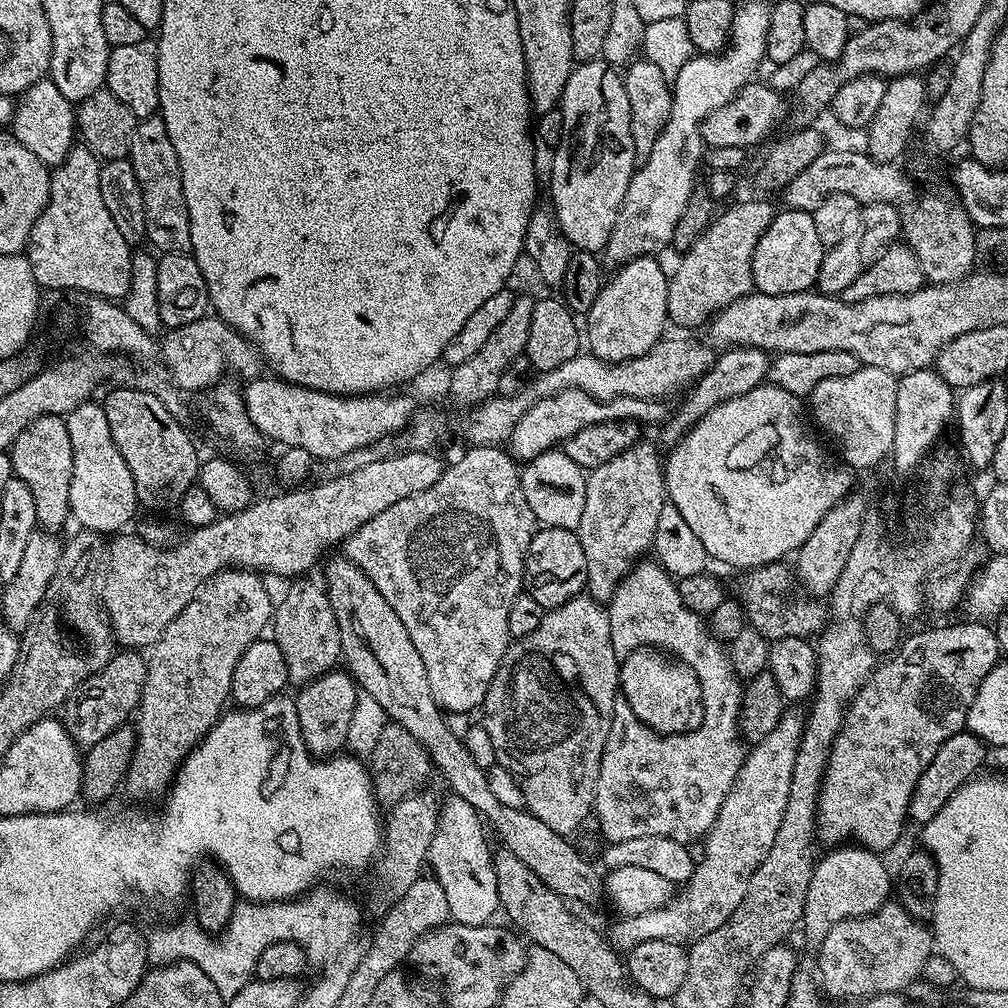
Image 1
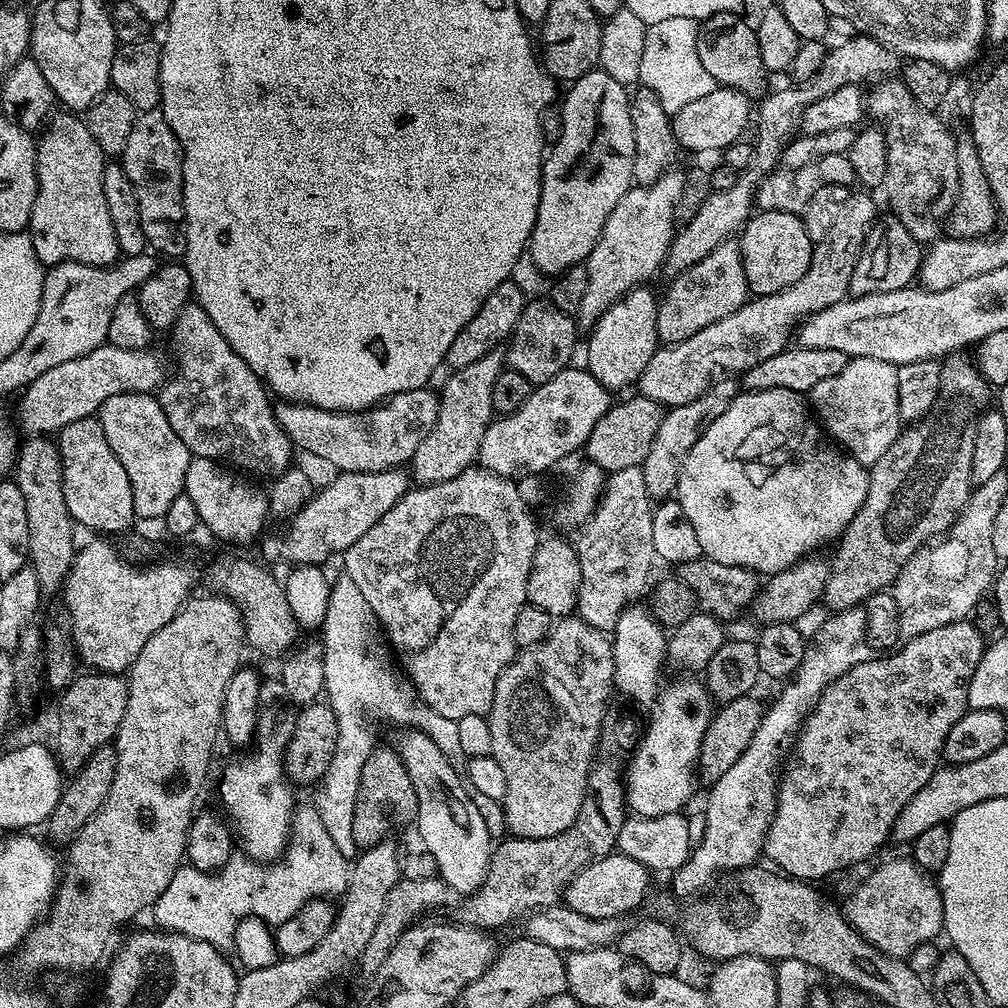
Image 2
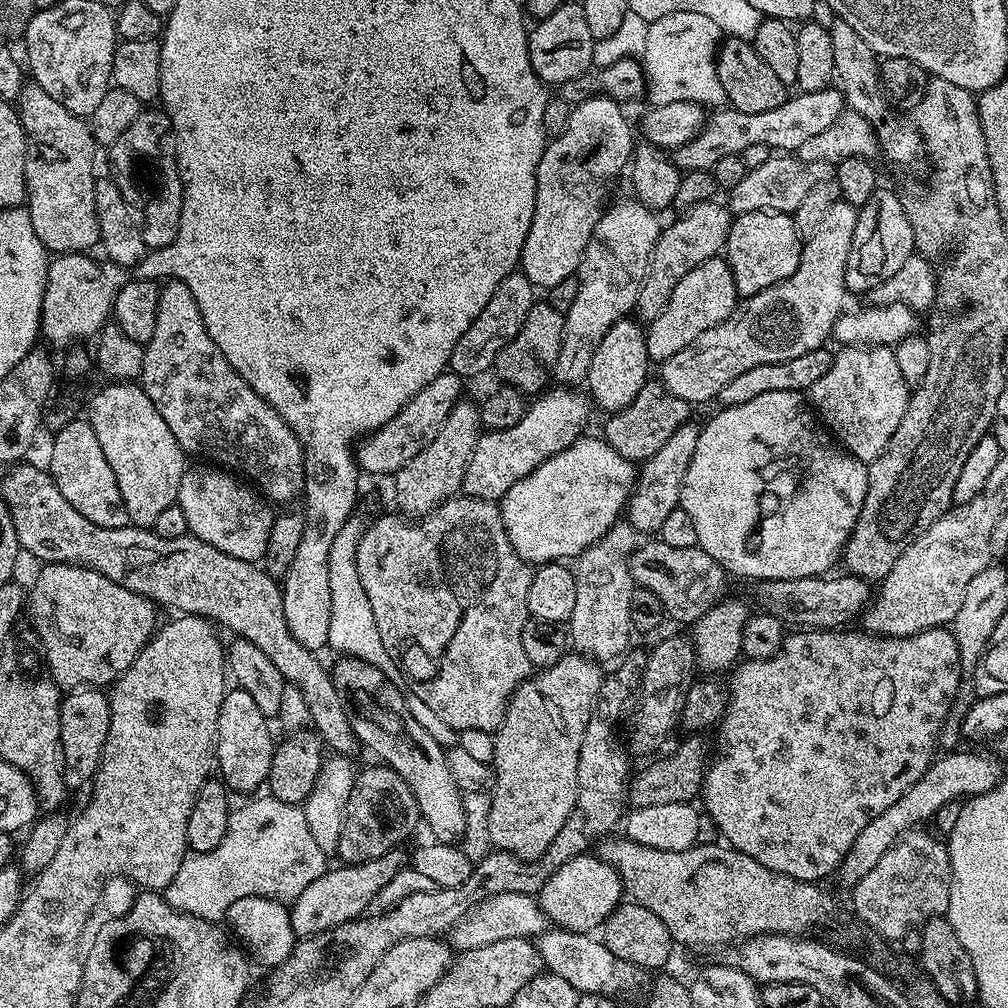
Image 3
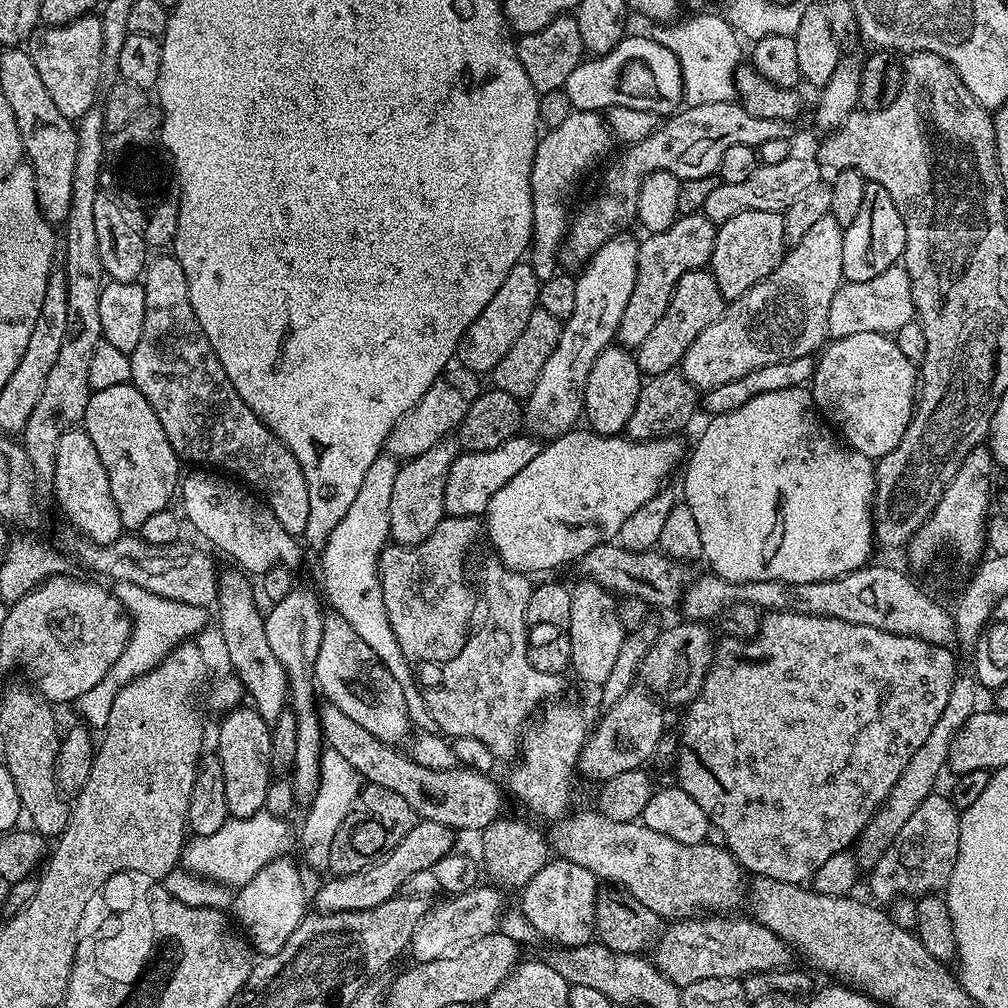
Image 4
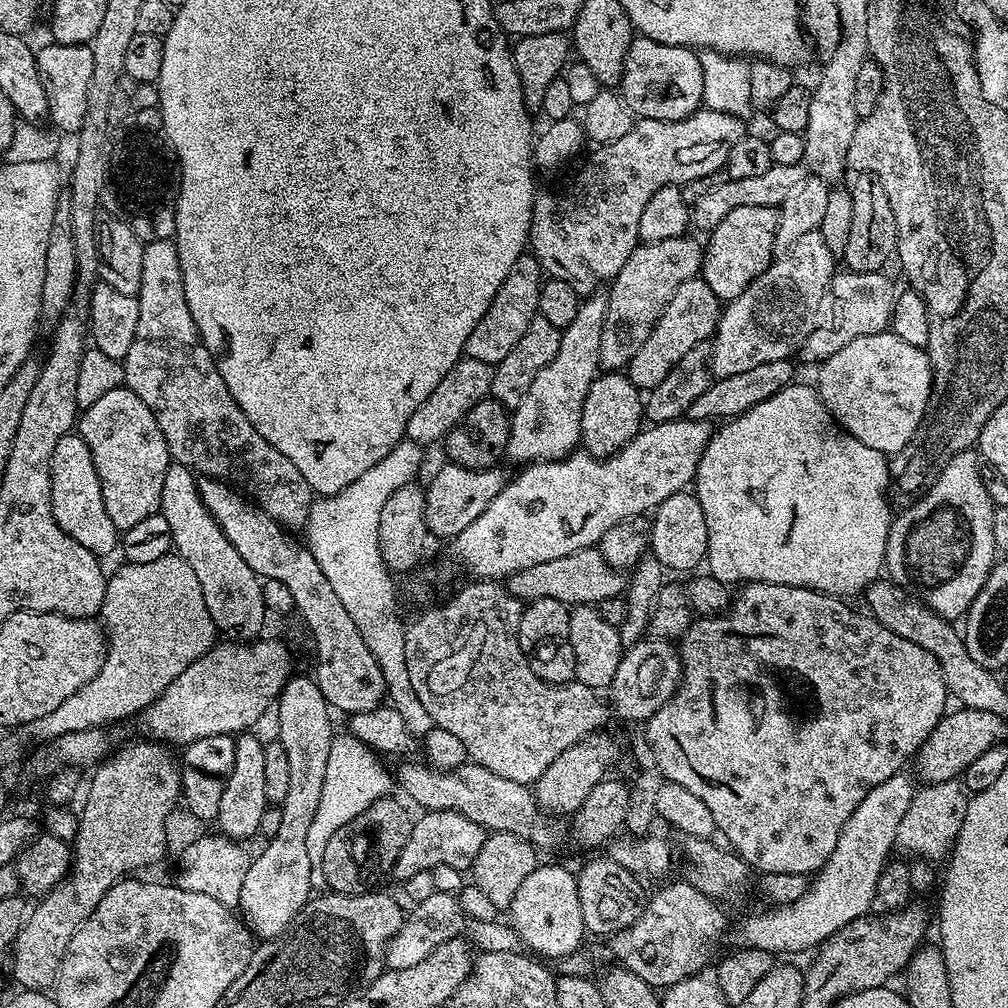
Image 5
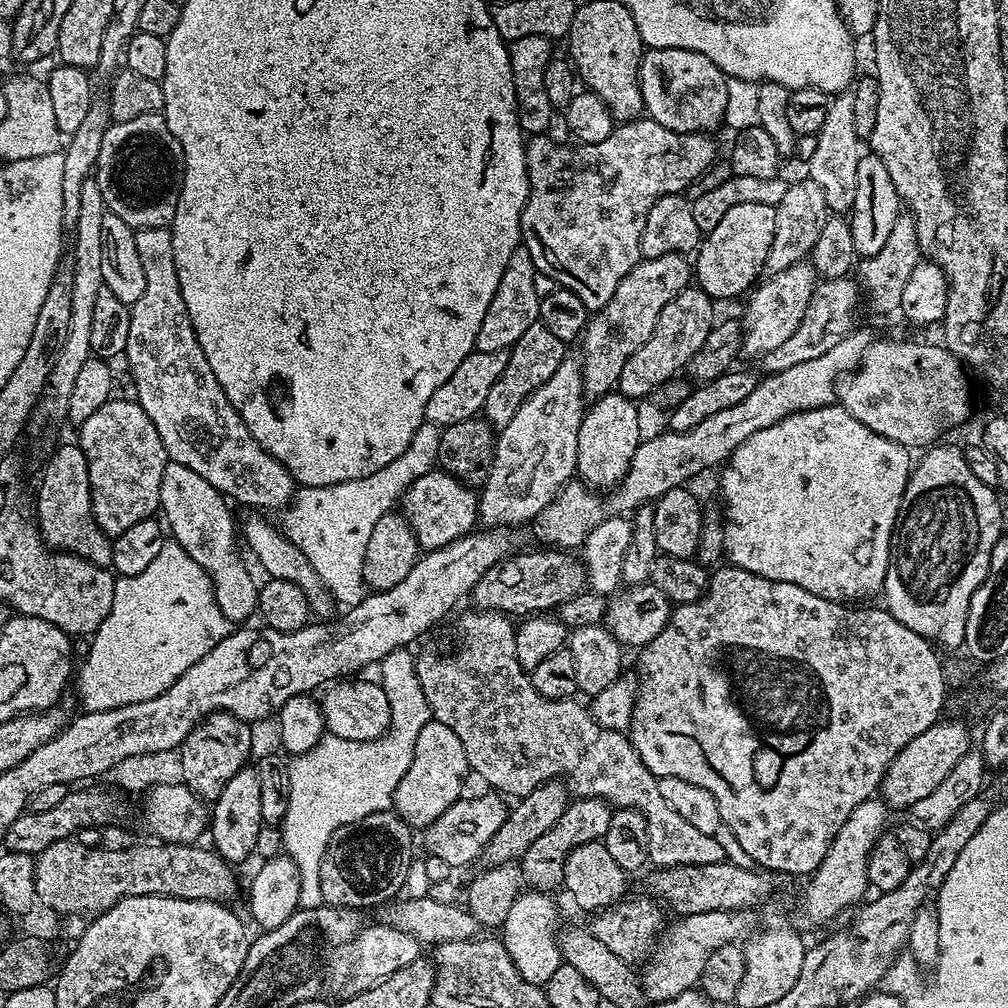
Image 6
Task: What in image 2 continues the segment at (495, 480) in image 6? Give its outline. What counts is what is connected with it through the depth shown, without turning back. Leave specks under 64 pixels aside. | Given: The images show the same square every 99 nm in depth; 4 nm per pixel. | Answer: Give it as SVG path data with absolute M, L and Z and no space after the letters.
M676 171L664 172L662 178L658 178L658 182L653 184L630 187L606 219L601 237L590 250L586 261L588 281L578 313L581 329L591 330L598 317L610 310L614 302L622 299L632 288L639 288L648 282L655 272L661 271L677 227L674 202L682 194L684 185L684 172Z

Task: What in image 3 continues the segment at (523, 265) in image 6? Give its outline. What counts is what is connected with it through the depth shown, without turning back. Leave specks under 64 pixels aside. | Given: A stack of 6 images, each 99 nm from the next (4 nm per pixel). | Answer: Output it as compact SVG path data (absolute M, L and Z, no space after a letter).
M520 270L512 272L502 282L498 282L498 290L490 294L490 302L486 302L486 307L482 309L482 314L470 322L466 334L454 342L454 350L448 359L448 368L461 378L468 376L480 376L483 372L491 373L496 367L498 354L522 330L522 322L526 322L526 314L530 314L530 306L537 303L538 296L534 291L531 282L524 277Z

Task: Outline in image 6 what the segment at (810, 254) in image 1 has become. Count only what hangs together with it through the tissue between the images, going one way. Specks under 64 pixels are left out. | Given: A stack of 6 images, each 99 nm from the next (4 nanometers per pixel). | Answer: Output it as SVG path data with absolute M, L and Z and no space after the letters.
M742 202L742 206L726 210L718 226L714 226L698 245L696 260L694 256L695 283L716 302L743 297L761 279L775 229L776 210L762 206L762 202Z

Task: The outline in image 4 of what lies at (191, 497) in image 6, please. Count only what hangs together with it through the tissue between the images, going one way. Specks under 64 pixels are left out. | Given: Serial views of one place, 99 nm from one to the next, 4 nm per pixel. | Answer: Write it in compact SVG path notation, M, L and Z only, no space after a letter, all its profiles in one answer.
M221 571L216 585L218 609L220 608L220 640L224 643L224 652L228 655L229 662L236 667L234 669L236 679L243 684L250 700L252 696L251 703L256 711L275 718L278 713L285 711L289 703L288 675L282 662L274 658L274 650L270 650L270 642L266 642L264 616L262 608L260 612L259 606L256 605L257 593L254 591L253 581L251 584L248 581L251 579L243 571L231 571Z

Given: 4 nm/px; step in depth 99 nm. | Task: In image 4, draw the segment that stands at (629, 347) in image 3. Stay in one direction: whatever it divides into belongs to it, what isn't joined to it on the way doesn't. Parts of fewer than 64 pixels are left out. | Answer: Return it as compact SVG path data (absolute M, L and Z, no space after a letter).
M609 346L598 354L598 362L594 362L594 370L590 370L590 378L586 378L584 391L584 416L587 427L600 436L618 436L627 429L630 414L634 414L634 406L638 406L638 394L642 383L640 367L636 365L636 357L629 349Z

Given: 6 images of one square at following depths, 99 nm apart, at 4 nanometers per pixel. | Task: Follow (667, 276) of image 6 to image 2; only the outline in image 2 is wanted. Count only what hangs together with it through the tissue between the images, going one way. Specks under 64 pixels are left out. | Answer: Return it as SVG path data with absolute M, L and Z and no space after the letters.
M857 34L848 39L841 39L836 45L837 48L829 47L825 51L822 66L818 66L818 74L814 74L814 78L789 83L789 88L780 88L772 93L769 91L763 97L765 100L761 102L760 108L758 104L760 129L757 130L756 136L754 135L754 158L750 158L750 166L739 172L736 184L730 186L730 190L712 191L706 202L702 202L702 210L698 210L698 214L694 214L694 218L690 218L690 222L682 225L673 235L672 244L668 248L668 257L664 259L662 265L663 275L668 275L668 278L682 275L690 266L702 262L702 258L706 258L706 254L710 254L714 246L731 241L748 223L749 216L754 212L756 187L780 164L784 146L797 133L802 114L806 106L810 106L810 102L818 102L818 98L826 98L826 94L834 94L834 90L842 86L851 84L864 86L901 71L901 57L893 48L886 47L875 36Z

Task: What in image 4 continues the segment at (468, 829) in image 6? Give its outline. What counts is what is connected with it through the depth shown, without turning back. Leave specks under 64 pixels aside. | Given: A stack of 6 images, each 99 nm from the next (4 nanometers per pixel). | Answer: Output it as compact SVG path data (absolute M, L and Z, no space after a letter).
M417 819L416 825L390 850L366 870L358 870L345 876L333 875L317 892L314 892L314 904L320 912L349 912L350 910L370 910L374 906L382 906L390 898L394 898L403 889L411 876L418 870L426 870L434 866L439 859L453 851L453 829L442 826L438 822Z

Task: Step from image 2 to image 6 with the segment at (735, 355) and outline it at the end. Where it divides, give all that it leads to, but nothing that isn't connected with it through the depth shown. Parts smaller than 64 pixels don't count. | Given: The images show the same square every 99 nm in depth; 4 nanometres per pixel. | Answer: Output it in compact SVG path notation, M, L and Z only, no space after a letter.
M801 262L782 270L778 274L768 276L751 289L747 297L748 309L742 315L742 352L743 355L759 358L777 346L782 346L798 326L806 314L806 306L810 306L812 291L816 288L818 277L811 263Z

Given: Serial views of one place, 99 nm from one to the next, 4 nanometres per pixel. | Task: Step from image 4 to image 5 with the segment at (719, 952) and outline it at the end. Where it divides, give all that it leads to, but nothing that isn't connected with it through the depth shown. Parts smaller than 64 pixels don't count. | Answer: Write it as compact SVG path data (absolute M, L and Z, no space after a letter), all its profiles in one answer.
M691 882L683 883L668 884L665 888L658 889L652 897L649 895L642 915L633 924L626 926L626 930L617 932L610 940L613 954L620 959L617 961L634 974L638 974L642 982L657 990L669 988L686 978L703 973L712 951L719 946L723 936L725 939L730 928L730 920L724 917L723 910L716 905L719 903L713 897L698 890Z

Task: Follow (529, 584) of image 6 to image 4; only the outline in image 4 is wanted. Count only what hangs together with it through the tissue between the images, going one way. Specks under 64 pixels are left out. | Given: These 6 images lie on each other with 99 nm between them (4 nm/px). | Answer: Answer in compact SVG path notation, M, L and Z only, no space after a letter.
M616 542L594 546L594 550L580 557L578 567L584 571L583 575L587 579L598 582L617 597L642 598L653 609L675 609L684 596L684 589L690 580L690 575L688 576L687 570L684 569L687 567L664 552L659 550L635 552L629 548L620 547Z

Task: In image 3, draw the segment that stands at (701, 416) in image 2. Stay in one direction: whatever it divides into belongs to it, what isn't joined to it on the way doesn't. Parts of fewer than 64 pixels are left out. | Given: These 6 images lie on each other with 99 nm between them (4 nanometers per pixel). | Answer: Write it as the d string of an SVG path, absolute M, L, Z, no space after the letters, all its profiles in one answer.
M695 422L678 426L678 430L674 430L674 434L670 434L667 442L649 460L645 460L639 465L636 486L633 488L631 496L628 497L626 505L627 523L634 526L637 534L659 533L662 522L666 522L666 517L675 508L680 507L680 495L686 478L686 470L690 466L690 458L694 458L694 446L698 446L700 430L701 425L695 424Z

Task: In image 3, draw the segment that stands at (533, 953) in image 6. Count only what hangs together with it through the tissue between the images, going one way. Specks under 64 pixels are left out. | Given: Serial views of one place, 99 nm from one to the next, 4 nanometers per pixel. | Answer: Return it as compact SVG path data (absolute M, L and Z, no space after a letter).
M585 854L570 858L570 862L558 866L558 870L554 870L554 874L550 874L548 881L540 887L538 899L545 917L557 929L592 934L621 904L624 895L620 875L605 860L601 860L599 855Z

